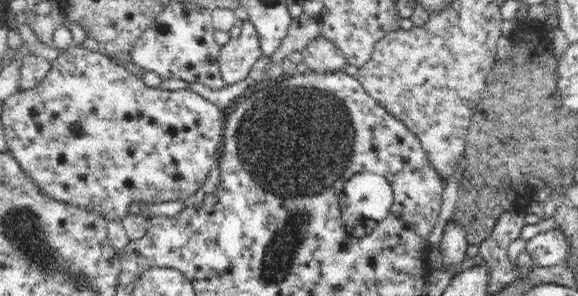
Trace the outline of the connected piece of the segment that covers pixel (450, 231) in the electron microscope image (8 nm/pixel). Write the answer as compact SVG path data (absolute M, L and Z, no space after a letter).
M450 220L445 227L442 241L440 242L440 253L442 253L442 270L458 268L468 254L466 232L460 223Z

